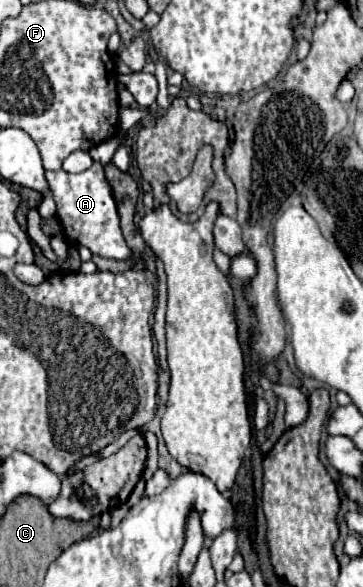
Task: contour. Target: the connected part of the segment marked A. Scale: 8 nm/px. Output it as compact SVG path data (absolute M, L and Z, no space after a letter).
M93 163L87 171L71 175L63 169L59 171L47 171L45 179L49 183L49 191L57 205L57 217L63 227L67 243L73 241L77 245L87 247L93 255L109 257L117 261L133 261L133 251L127 247L121 227L119 227L119 215L117 205L111 195L111 187L103 175L103 165Z

